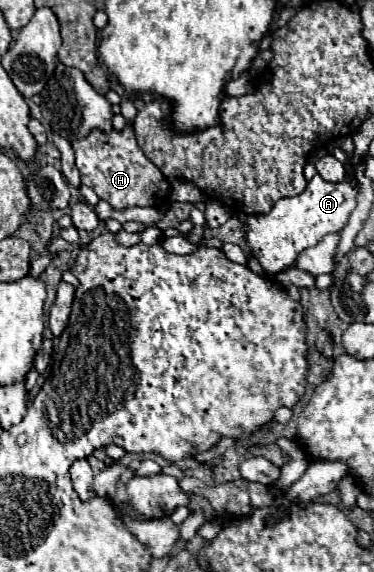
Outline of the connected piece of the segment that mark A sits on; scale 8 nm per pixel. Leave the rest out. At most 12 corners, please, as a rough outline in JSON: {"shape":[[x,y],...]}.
{"shape":[[315,175],[267,215],[239,213],[245,241],[275,275],[357,205],[349,179]]}

